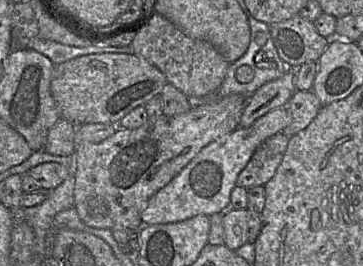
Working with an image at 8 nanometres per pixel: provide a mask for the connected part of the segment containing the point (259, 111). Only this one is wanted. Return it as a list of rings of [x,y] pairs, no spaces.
[[[288,69],[280,78],[261,86],[249,99],[238,128],[247,128],[269,111],[286,106],[296,92],[294,70]]]

